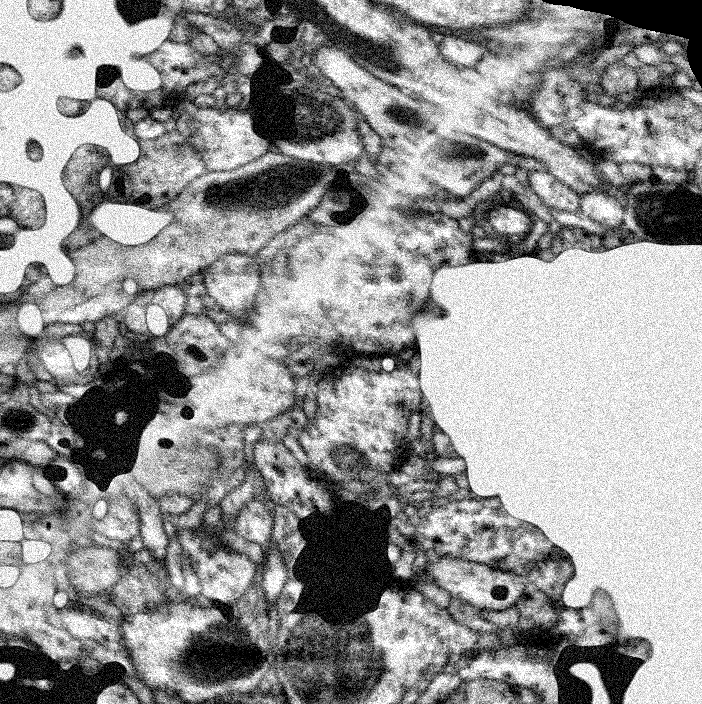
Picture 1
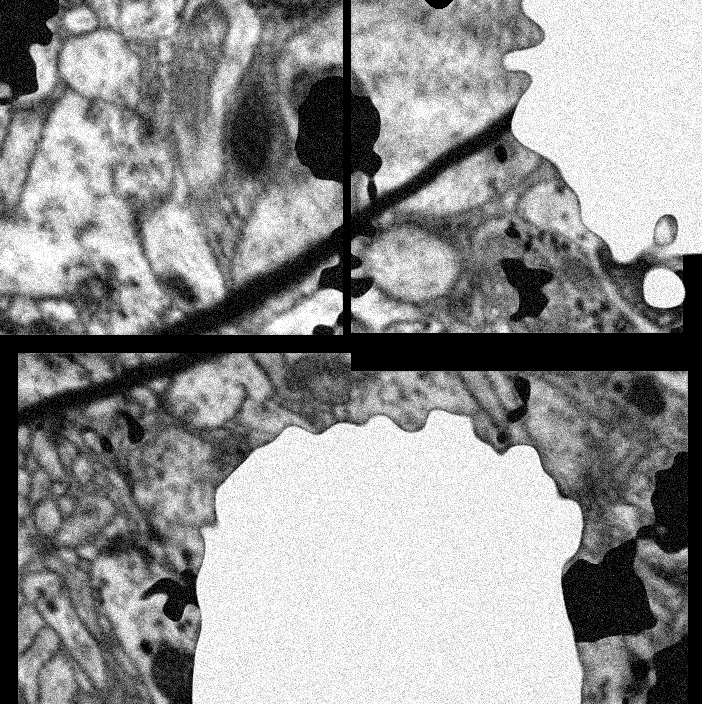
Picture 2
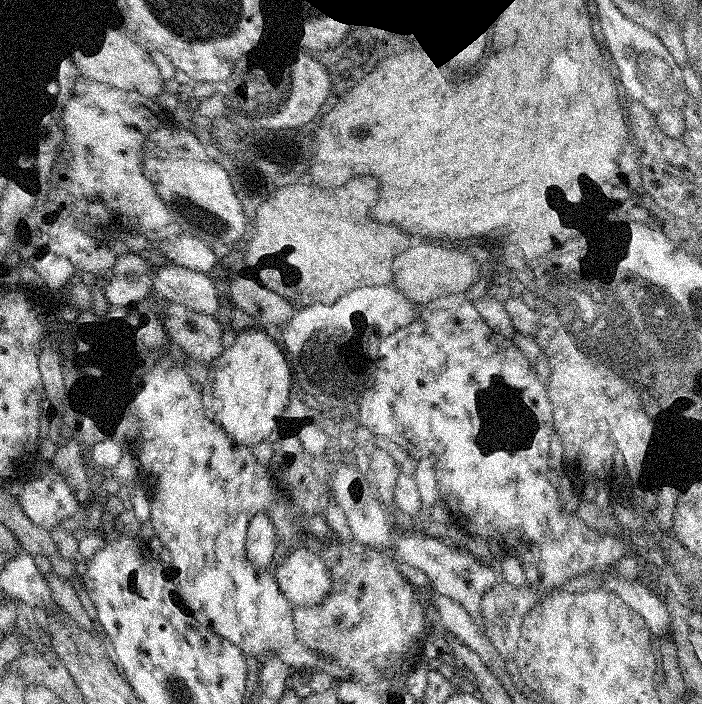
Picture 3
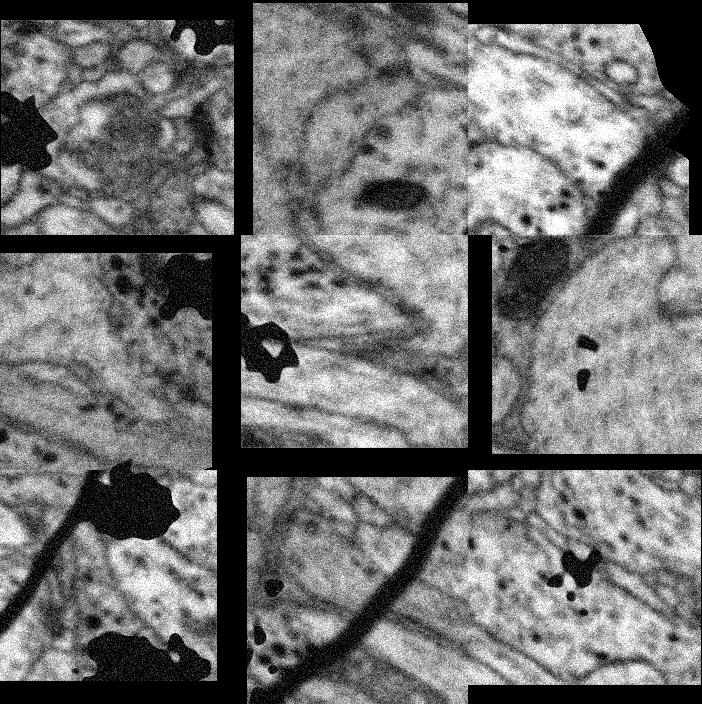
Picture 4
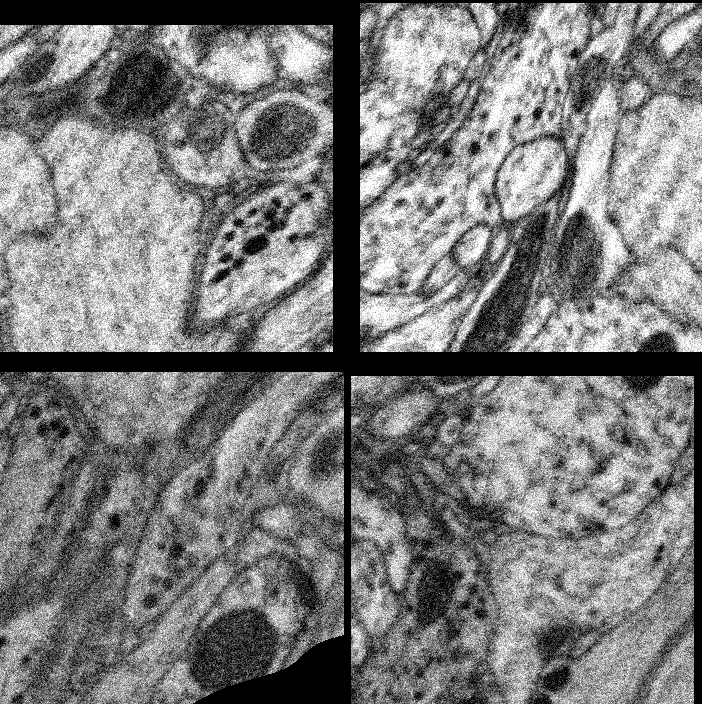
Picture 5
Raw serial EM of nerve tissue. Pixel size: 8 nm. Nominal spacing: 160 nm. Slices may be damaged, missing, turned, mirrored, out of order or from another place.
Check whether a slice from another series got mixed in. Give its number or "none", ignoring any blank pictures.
1

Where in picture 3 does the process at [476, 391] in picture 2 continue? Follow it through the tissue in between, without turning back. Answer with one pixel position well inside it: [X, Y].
[490, 311]

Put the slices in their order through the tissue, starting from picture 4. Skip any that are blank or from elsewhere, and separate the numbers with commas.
4, 5, 3, 2

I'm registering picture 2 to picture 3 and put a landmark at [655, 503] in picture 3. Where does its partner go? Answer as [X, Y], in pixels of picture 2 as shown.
[624, 498]

